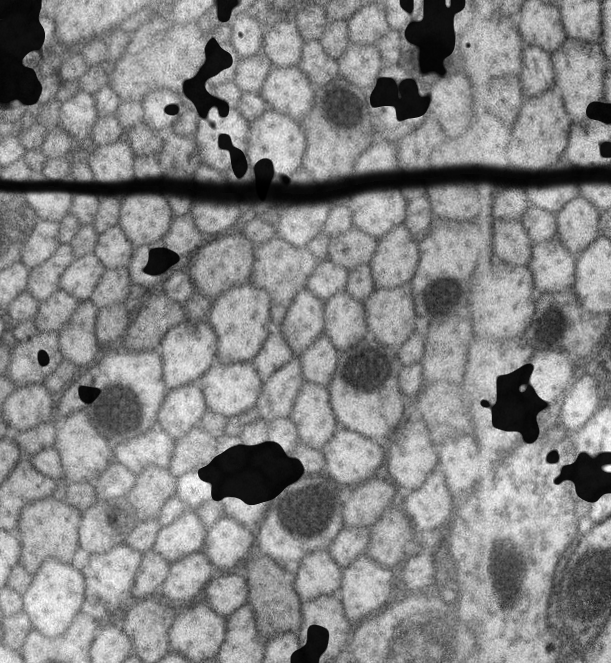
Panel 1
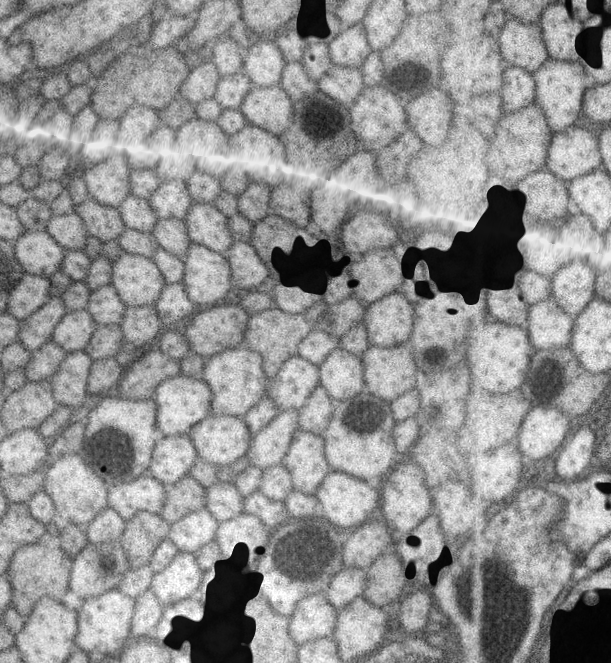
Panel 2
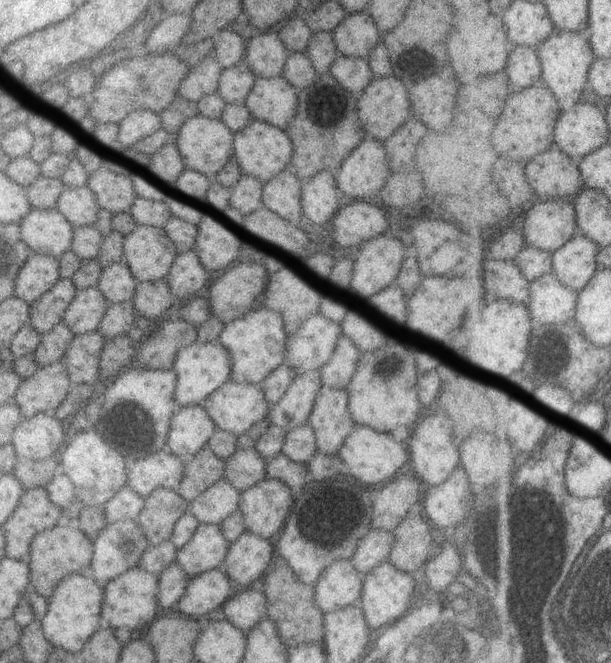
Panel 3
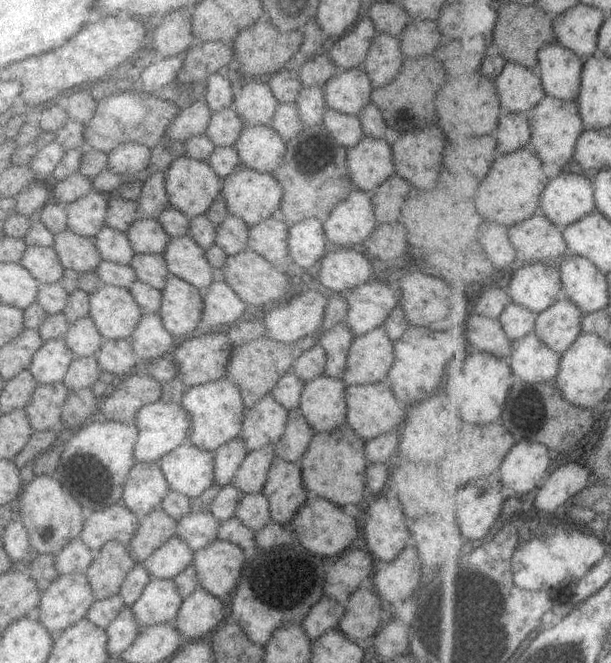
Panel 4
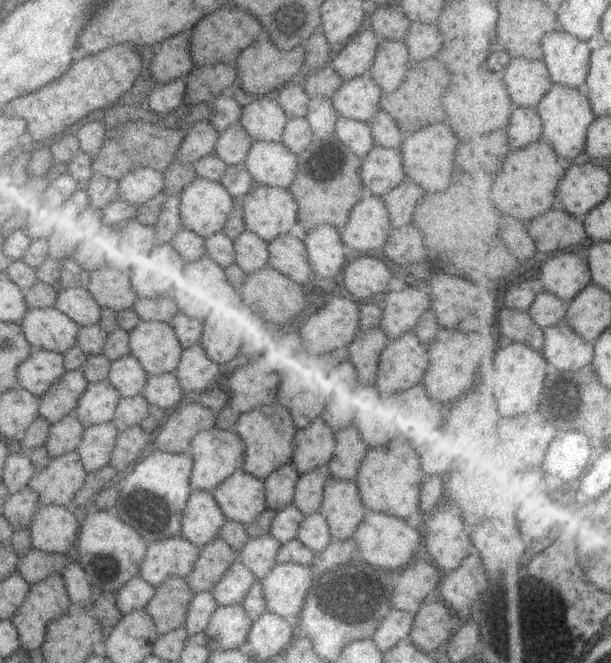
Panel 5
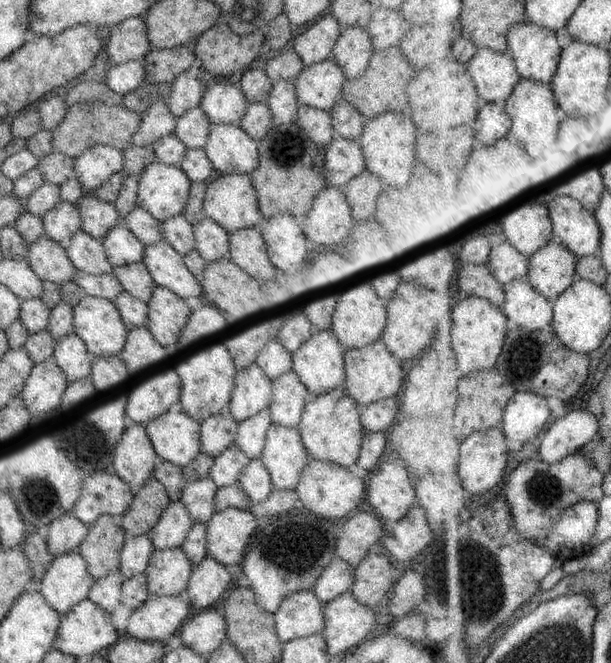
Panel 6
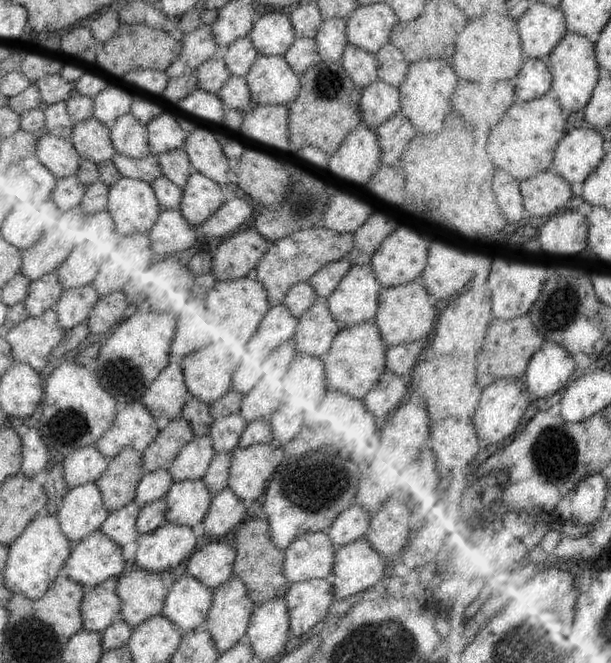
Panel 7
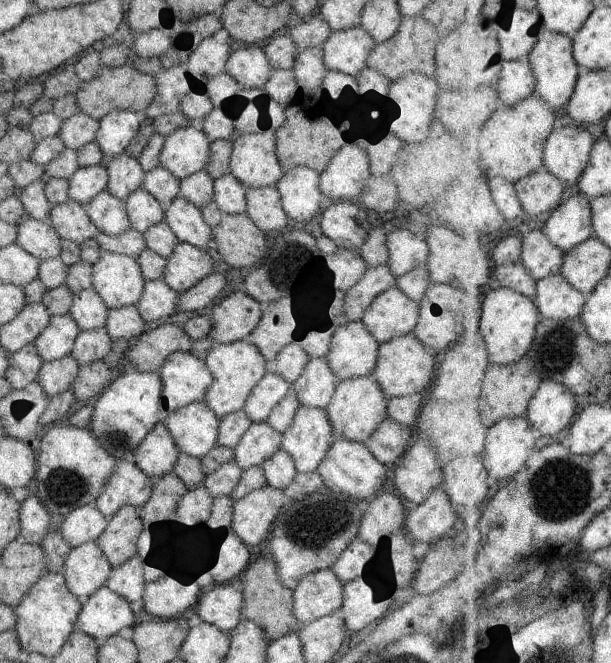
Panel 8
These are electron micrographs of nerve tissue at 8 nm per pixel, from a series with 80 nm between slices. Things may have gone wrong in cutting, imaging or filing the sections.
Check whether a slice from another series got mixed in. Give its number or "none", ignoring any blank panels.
none

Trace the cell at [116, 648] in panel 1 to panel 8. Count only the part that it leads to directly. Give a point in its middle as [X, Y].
[117, 655]

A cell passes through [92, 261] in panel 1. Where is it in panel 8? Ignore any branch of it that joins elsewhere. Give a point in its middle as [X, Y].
[57, 339]

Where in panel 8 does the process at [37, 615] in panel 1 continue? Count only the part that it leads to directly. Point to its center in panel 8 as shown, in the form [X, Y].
[45, 619]

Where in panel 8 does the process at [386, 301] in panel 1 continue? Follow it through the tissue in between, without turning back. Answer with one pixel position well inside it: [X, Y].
[403, 366]

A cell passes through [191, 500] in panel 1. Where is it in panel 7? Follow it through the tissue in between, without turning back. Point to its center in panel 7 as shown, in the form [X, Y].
[192, 460]

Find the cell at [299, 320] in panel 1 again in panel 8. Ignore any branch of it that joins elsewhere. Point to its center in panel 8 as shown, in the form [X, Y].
[271, 388]

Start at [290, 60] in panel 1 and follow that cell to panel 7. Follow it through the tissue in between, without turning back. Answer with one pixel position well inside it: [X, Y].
[271, 34]

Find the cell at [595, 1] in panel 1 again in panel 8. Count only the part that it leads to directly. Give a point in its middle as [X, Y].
[566, 5]

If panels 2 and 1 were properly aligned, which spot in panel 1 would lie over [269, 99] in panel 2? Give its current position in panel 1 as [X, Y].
[287, 82]

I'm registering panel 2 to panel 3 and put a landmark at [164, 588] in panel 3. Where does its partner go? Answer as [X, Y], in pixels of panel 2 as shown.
[141, 611]

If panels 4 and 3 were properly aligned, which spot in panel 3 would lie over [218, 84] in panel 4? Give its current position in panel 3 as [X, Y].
[223, 39]

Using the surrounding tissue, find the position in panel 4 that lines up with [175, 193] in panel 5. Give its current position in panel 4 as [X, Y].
[158, 170]

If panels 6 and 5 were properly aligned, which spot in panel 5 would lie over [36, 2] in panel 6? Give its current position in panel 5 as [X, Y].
[72, 27]

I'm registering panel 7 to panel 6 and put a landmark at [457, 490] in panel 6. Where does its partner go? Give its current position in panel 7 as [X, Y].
[469, 442]

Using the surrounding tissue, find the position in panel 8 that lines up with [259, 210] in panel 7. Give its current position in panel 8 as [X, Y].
[247, 274]

